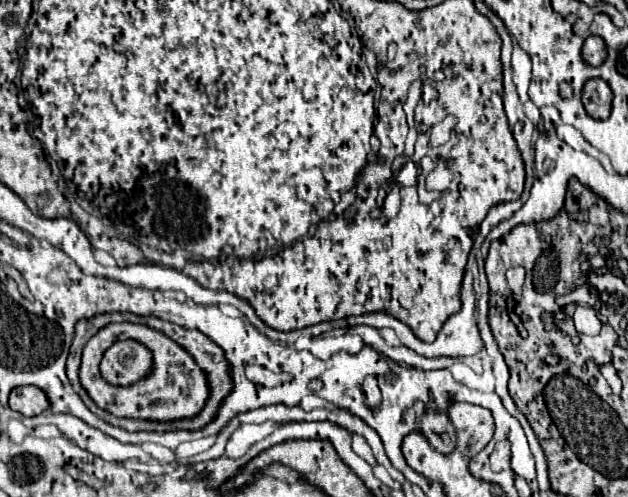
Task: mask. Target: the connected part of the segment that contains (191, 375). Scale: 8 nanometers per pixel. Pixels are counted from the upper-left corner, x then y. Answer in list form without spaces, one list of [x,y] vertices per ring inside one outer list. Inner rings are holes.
[[[110,323],[102,327],[84,347],[82,351],[82,365],[80,365],[80,383],[86,389],[86,393],[92,397],[92,401],[100,407],[110,411],[116,417],[136,417],[136,419],[152,419],[152,421],[172,421],[172,419],[184,419],[194,417],[208,399],[208,381],[200,367],[194,363],[192,355],[182,349],[178,343],[174,343],[170,337],[166,337],[162,331],[150,329],[146,325],[138,323]],[[116,339],[134,339],[142,343],[152,353],[152,371],[144,379],[140,379],[134,385],[118,387],[110,385],[100,375],[100,359],[104,351],[116,341]]]

